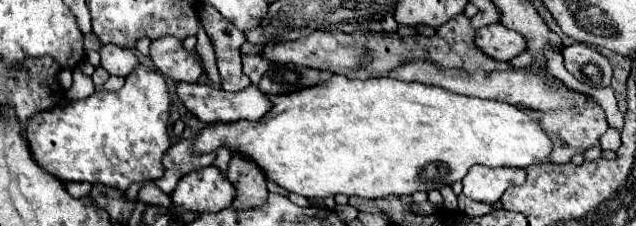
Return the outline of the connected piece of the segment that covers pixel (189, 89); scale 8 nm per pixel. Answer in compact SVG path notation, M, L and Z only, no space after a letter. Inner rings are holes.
M176 83L176 93L184 103L184 107L204 123L234 123L240 119L258 121L272 107L268 97L256 85L250 85L238 93L226 93L222 89L214 89L210 85L200 85L200 83Z

